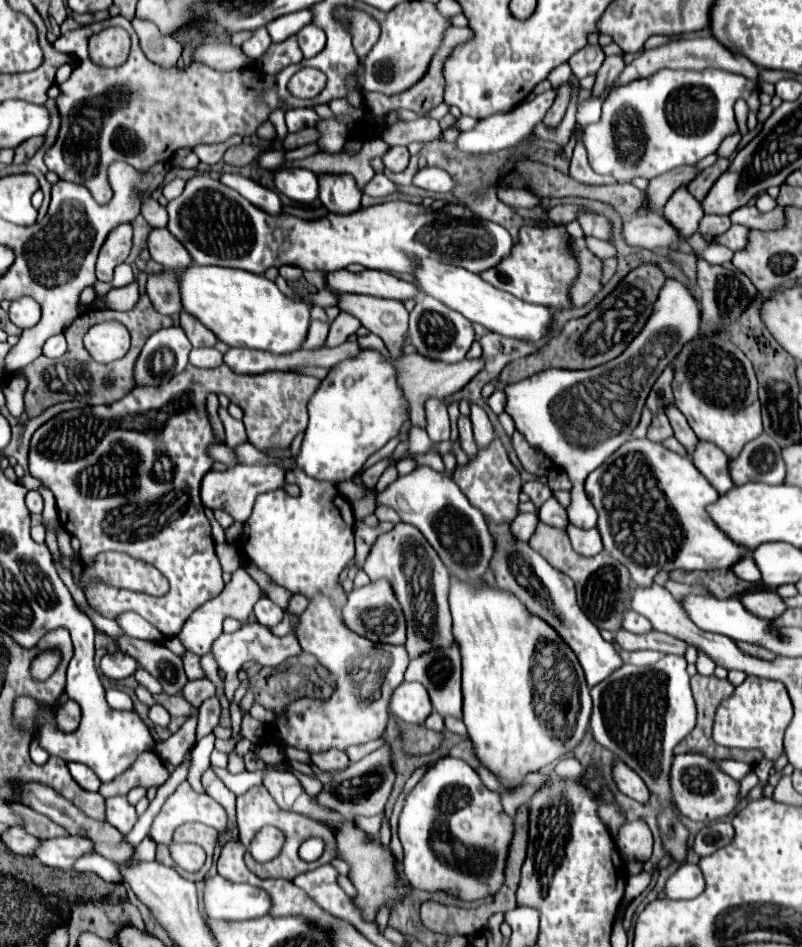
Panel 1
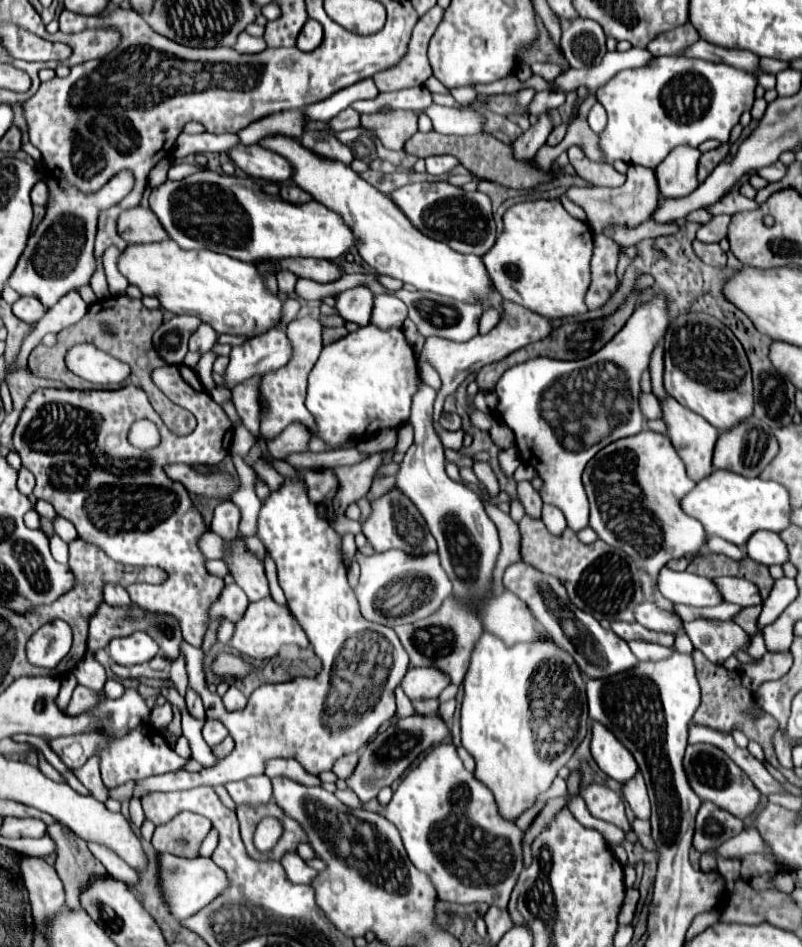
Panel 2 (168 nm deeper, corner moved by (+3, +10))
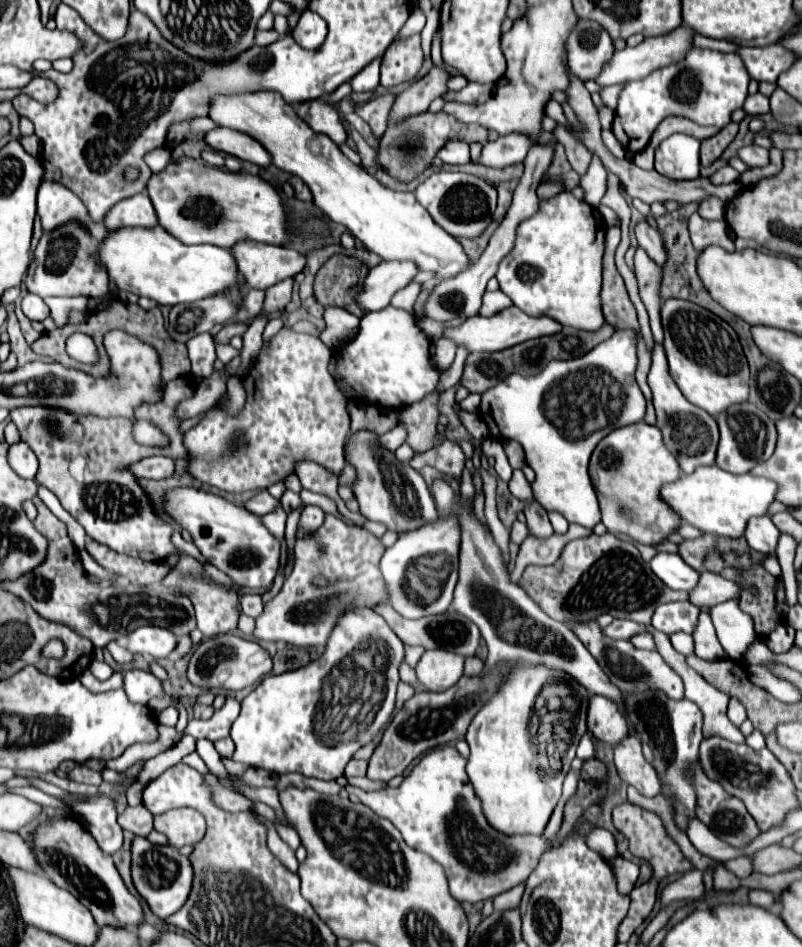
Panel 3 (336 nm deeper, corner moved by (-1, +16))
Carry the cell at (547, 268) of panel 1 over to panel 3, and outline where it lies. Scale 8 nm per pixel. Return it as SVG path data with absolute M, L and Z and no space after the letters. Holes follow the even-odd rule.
M561 192L549 200L541 200L533 216L525 218L517 226L513 250L499 262L495 278L501 290L513 300L517 308L527 314L543 314L557 320L563 326L573 326L579 330L593 330L603 326L603 314L599 308L599 288L601 288L601 256L605 242L605 224L597 208L583 200L573 198L571 192Z

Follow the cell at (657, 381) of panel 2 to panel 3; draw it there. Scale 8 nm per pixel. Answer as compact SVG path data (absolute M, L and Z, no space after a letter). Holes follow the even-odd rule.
M637 248L635 252L635 276L639 280L639 294L651 318L651 330L655 344L663 344L663 326L661 326L661 300L659 300L659 266Z

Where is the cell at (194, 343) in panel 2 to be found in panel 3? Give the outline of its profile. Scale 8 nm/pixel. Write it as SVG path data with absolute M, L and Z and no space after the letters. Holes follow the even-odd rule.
M209 332L197 334L187 342L189 350L189 360L191 360L191 372L199 378L209 376L213 372L213 362L215 362L215 344L213 336Z

